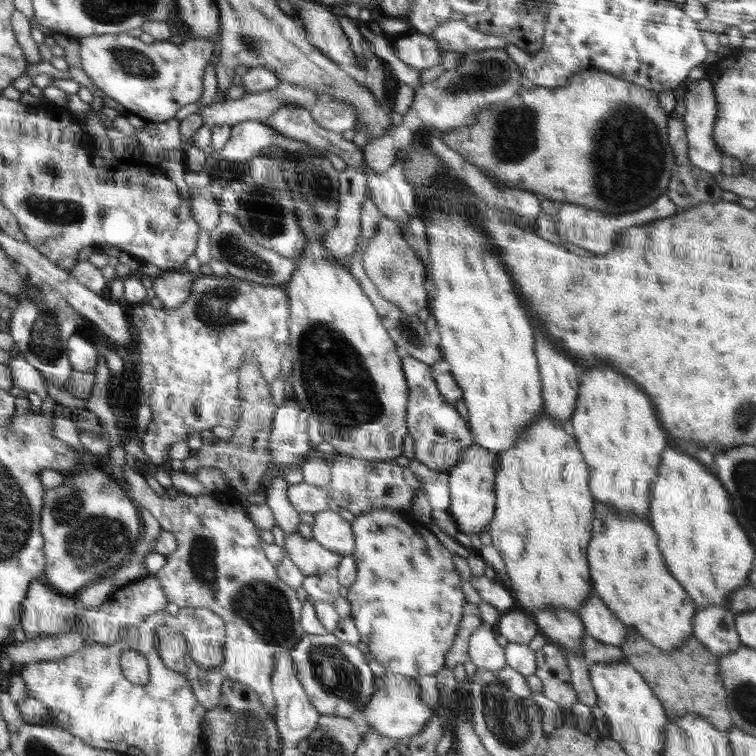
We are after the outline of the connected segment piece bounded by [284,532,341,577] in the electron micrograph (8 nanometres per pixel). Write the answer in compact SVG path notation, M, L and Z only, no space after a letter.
M299 532L285 536L284 548L286 556L305 577L335 569L341 560L340 554L324 548L313 539L307 540Z

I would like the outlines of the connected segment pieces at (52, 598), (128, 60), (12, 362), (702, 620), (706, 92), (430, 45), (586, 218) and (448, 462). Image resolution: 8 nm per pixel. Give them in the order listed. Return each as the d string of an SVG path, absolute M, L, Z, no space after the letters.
M44 580L32 581L21 602L20 621L28 640L72 629L62 608L62 596Z
M127 32L90 35L78 41L82 69L96 88L147 123L174 118L180 108L200 99L204 69L214 51L210 39L188 40L178 46L169 40L145 44Z
M19 352L7 362L7 366L11 369L14 387L18 387L26 392L35 393L42 400L50 398L44 374L30 366Z
M726 606L697 608L693 616L693 637L719 658L743 646L735 627L735 614Z
M706 78L693 81L688 80L686 87L686 112L683 121L685 122L690 162L710 174L722 174L723 152L717 147L713 139L713 128L717 117L717 100L715 99L712 83L706 80Z
M411 30L397 38L394 49L400 62L416 70L423 71L442 64L442 52L437 50L436 39L432 35Z
M665 195L660 196L657 200L640 210L633 213L607 215L602 214L585 206L572 206L572 204L564 203L562 208L557 209L558 214L556 216L547 215L543 211L538 213L535 218L535 224L531 223L529 229L536 233L540 238L546 239L551 243L562 245L565 247L564 242L575 244L580 248L585 248L591 251L594 255L603 255L610 252L615 248L615 242L617 241L618 233L625 228L631 228L636 226L643 226L648 222L654 222L654 220L662 220L670 214L676 212L676 206L672 204L672 201Z
M402 354L402 370L408 386L406 425L408 434L414 440L415 460L430 470L450 472L461 462L461 455L474 444L469 424L456 411L454 405L444 401L435 383L429 364L420 362L408 354Z

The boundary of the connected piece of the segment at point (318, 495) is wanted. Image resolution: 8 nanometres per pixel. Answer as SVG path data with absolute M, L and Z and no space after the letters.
M304 481L290 484L287 488L287 497L299 513L307 512L314 515L329 508L330 496L327 491Z

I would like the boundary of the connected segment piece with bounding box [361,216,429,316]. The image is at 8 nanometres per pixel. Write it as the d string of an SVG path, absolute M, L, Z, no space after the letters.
M382 216L376 234L369 239L369 245L361 258L365 273L384 300L393 302L406 316L428 307L429 299L424 289L428 269L404 239L398 222Z

